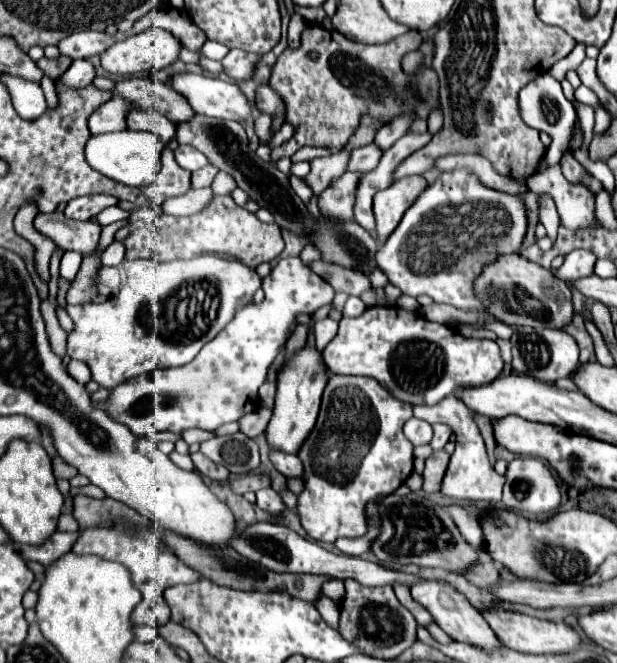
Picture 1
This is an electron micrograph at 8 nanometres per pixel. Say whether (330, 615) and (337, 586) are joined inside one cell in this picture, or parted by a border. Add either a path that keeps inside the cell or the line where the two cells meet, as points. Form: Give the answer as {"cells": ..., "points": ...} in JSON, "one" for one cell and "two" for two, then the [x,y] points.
{"cells":"two","points":[[321,591],[322,593],[324,593],[324,595],[326,595],[326,597],[328,597],[328,599],[332,599],[332,601],[335,601],[339,604]]}

